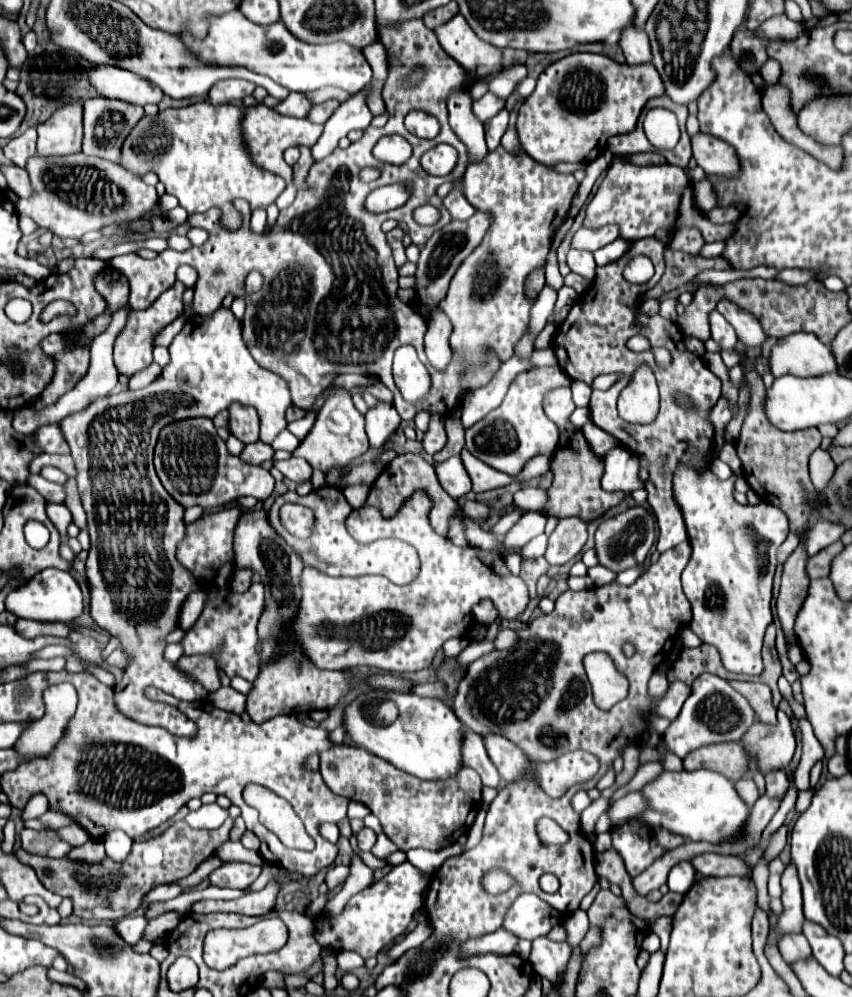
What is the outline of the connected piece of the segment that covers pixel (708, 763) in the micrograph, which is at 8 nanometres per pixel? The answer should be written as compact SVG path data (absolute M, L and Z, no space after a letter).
M727 742L727 744L709 744L707 748L699 748L683 760L685 770L719 770L719 774L725 774L729 780L737 782L749 772L749 758L747 750L739 742Z

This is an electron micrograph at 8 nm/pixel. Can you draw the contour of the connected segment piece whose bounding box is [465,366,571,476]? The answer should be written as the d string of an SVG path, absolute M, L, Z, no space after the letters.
M559 366L533 368L529 372L517 374L509 384L499 408L465 430L465 448L491 468L517 476L531 458L539 454L551 454L557 448L559 434L555 424L543 412L543 398L547 392L563 386L571 386L571 378Z

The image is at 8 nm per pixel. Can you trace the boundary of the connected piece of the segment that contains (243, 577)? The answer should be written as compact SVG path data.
M235 570L233 580L231 580L233 592L247 592L249 586L251 586L251 576L253 576L253 572L247 572L247 570Z

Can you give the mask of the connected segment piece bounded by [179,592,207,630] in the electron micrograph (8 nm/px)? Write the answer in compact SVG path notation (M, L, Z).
M193 592L193 596L187 600L187 604L183 604L183 616L181 616L181 620L179 620L181 628L189 630L189 628L195 624L195 620L197 620L197 618L201 616L201 612L203 612L203 606L207 604L205 600L207 600L207 594L205 594L205 592L203 592L203 594L195 594L195 592Z

